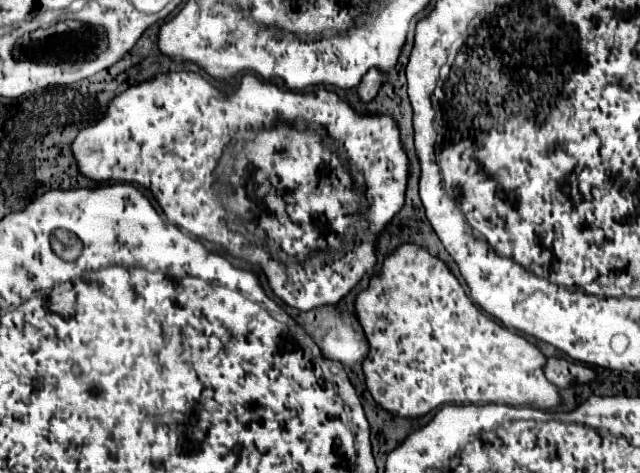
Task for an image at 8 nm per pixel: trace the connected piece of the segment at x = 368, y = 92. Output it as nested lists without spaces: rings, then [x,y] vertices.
[[[370,68],[366,72],[366,76],[362,78],[360,86],[358,86],[358,98],[360,98],[360,102],[364,102],[364,104],[372,102],[376,98],[376,94],[378,94],[382,82],[384,82],[384,76],[376,68]]]

